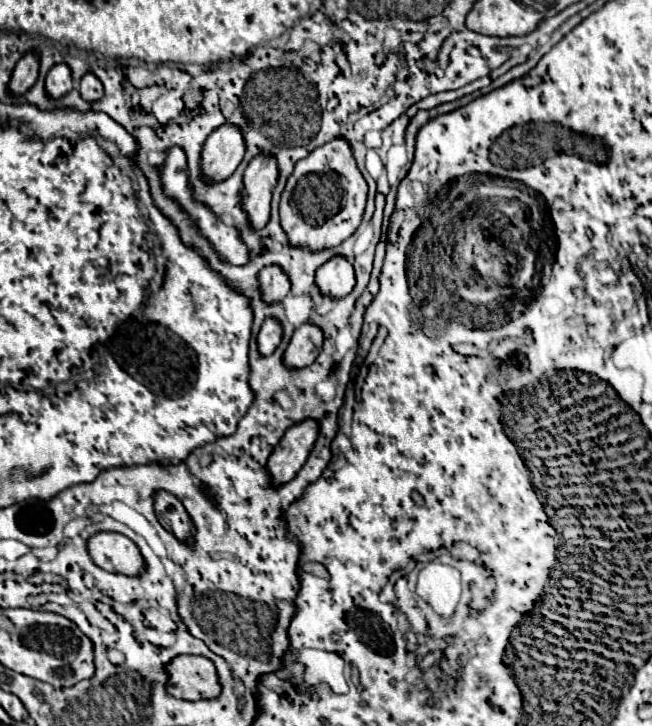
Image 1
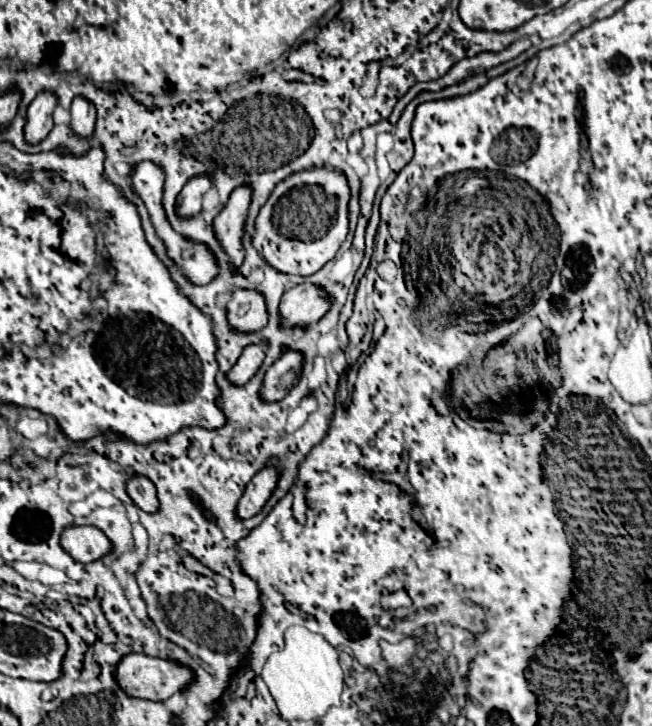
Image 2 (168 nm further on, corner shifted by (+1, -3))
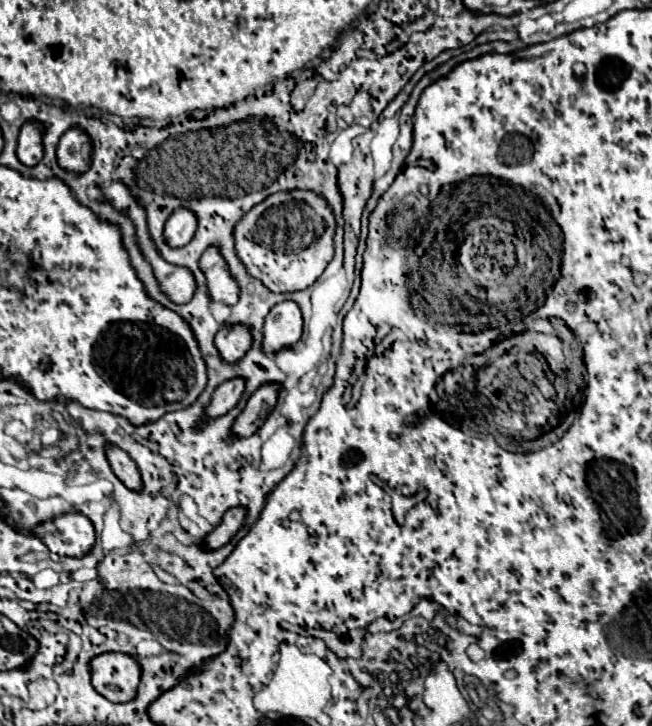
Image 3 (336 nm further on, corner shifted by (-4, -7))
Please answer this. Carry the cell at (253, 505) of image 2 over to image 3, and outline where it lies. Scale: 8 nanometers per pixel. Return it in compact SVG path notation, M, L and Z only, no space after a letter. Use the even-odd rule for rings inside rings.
M237 506L237 508L231 508L225 512L223 516L223 522L207 536L207 548L219 548L219 546L225 546L235 534L237 530L245 524L245 516L247 516L247 508L245 506Z

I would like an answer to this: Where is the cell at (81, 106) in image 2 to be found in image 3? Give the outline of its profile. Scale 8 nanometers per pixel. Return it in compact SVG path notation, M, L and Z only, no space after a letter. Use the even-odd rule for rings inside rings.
M71 126L71 130L63 134L57 146L59 166L81 174L91 166L91 156L93 156L91 138L87 138L87 132L79 130L79 126Z

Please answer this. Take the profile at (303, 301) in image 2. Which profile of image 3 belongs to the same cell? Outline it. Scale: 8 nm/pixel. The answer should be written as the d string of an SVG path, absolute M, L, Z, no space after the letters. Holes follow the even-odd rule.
M279 302L271 308L263 326L263 350L279 352L285 346L293 346L303 334L303 314L297 302Z

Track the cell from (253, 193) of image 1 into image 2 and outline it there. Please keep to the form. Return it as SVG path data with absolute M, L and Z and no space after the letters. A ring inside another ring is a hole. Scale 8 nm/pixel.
M240 186L232 192L228 204L222 208L222 212L214 218L214 236L218 238L222 250L228 254L232 270L236 272L244 260L242 250L242 232L244 232L244 218L246 218L246 206L250 204L250 190L246 186Z

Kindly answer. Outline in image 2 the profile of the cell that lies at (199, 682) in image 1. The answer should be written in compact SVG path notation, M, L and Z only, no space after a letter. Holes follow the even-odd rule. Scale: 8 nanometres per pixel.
M126 654L118 664L116 664L116 682L118 686L132 698L146 698L146 700L166 700L174 692L180 692L186 682L190 682L190 670L186 666L180 666L172 660L162 660L162 658L152 658L146 654Z

